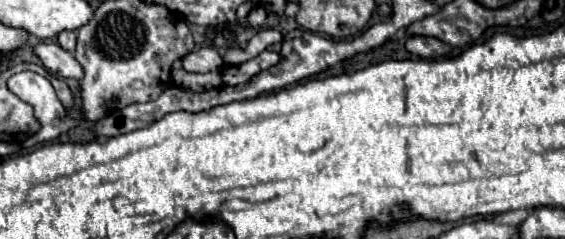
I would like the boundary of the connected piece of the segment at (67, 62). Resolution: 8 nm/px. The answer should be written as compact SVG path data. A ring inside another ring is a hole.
M39 42L35 48L35 54L39 56L39 60L43 62L43 66L55 74L57 78L75 78L81 80L83 70L79 68L77 60L73 58L73 54L69 54L67 50L63 50L57 42Z

